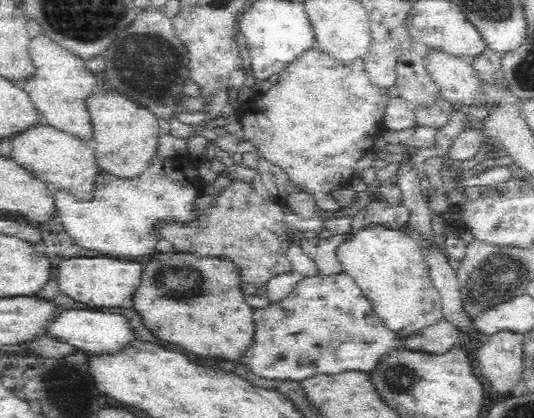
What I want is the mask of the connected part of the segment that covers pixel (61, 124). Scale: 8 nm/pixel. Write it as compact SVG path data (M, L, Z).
M40 34L29 43L30 57L35 72L27 84L22 83L30 96L31 103L41 113L43 124L65 132L66 134L93 143L95 131L91 122L89 108L85 106L87 98L94 96L97 78L93 72L81 62L81 59L61 48L49 37Z

